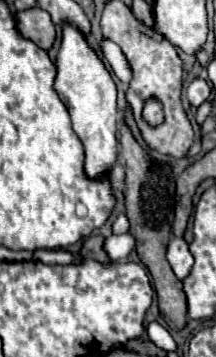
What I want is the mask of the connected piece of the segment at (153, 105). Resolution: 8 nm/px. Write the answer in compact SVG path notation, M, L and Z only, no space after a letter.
M148 100L146 108L144 108L144 118L152 124L158 126L162 122L162 106L158 100Z

